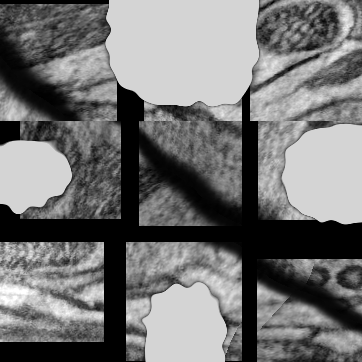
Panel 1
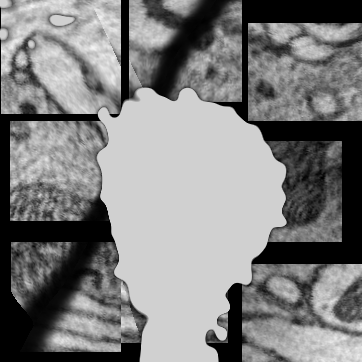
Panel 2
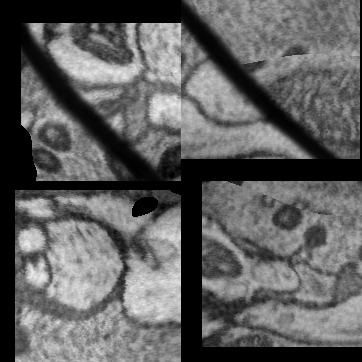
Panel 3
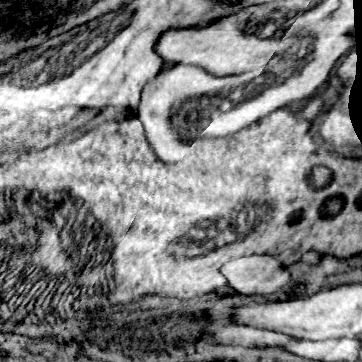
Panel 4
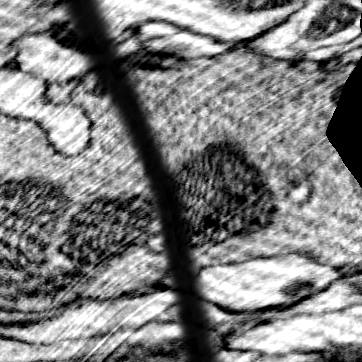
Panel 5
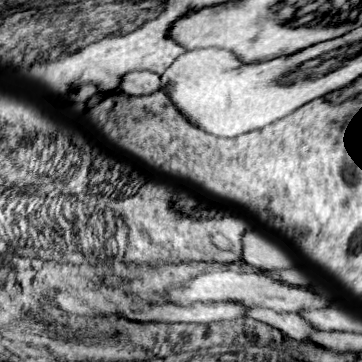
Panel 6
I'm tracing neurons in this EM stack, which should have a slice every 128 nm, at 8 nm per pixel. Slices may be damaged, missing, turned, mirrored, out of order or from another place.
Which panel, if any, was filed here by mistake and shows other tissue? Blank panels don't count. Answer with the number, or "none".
none

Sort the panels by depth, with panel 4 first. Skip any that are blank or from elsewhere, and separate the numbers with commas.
4, 6, 1, 5, 2, 3

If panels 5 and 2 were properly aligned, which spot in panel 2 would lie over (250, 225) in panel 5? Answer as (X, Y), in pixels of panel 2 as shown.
(302, 222)

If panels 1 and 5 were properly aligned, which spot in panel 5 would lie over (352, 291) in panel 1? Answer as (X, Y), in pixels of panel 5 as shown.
(322, 255)

